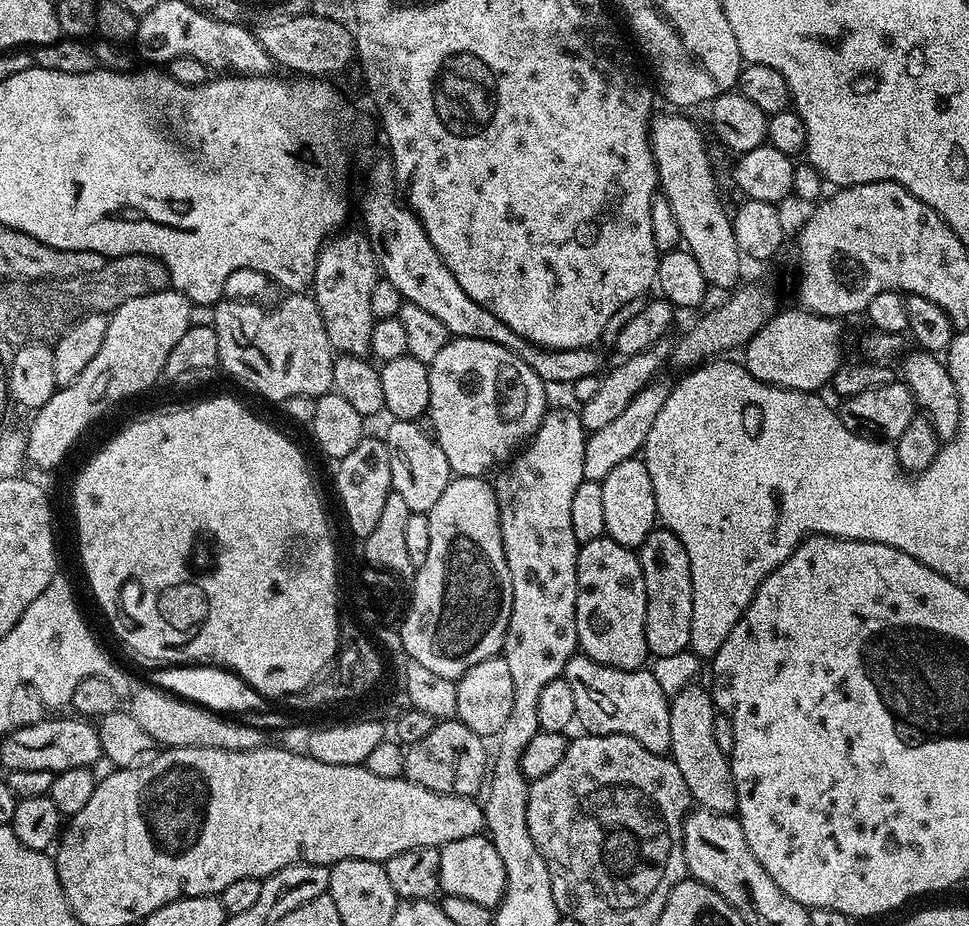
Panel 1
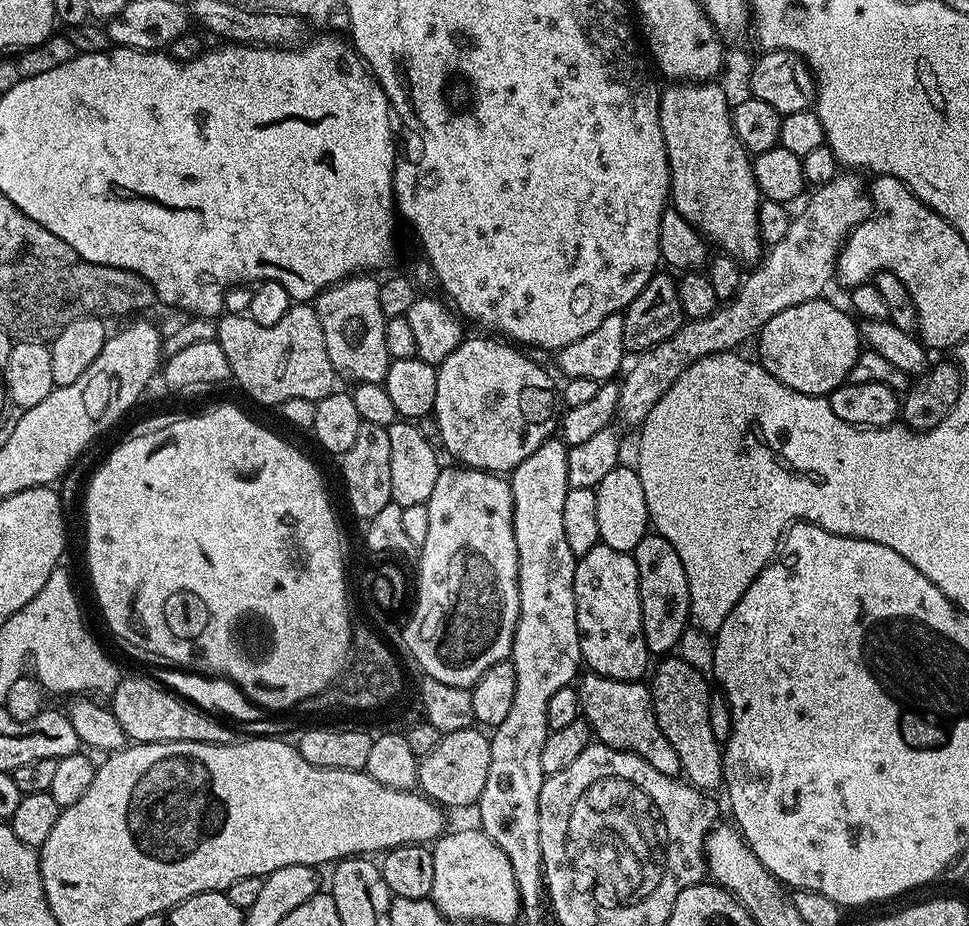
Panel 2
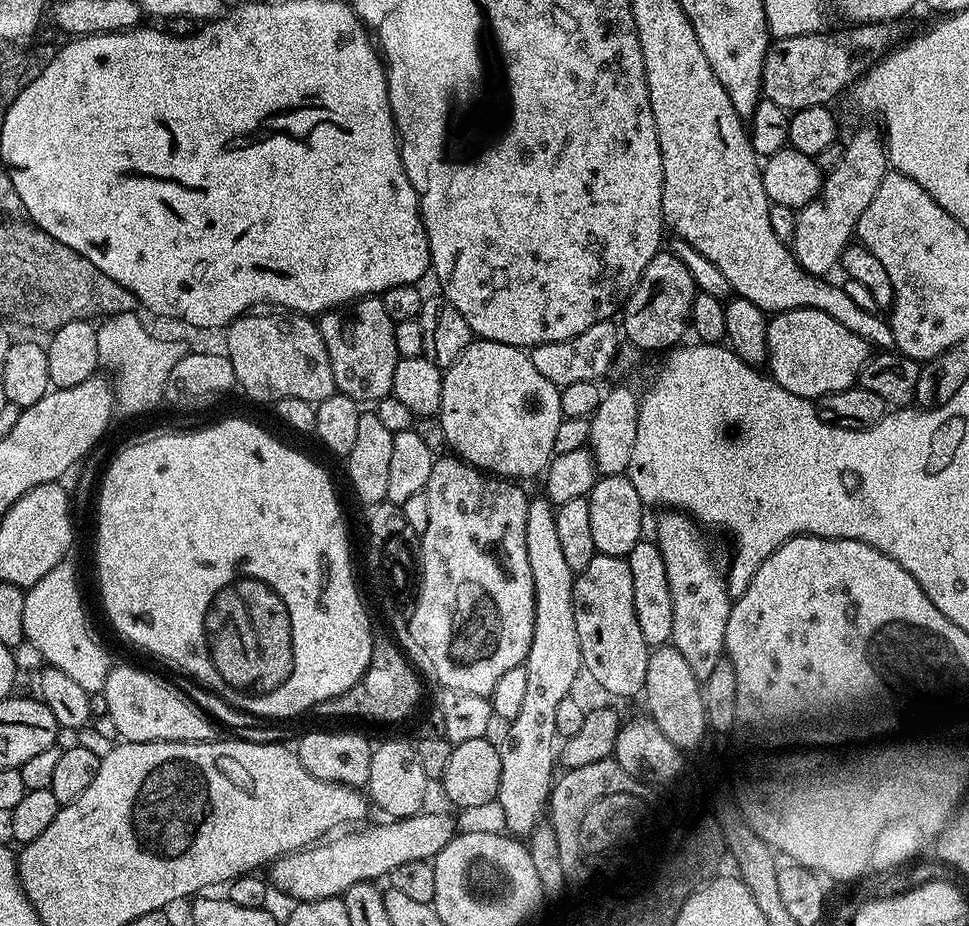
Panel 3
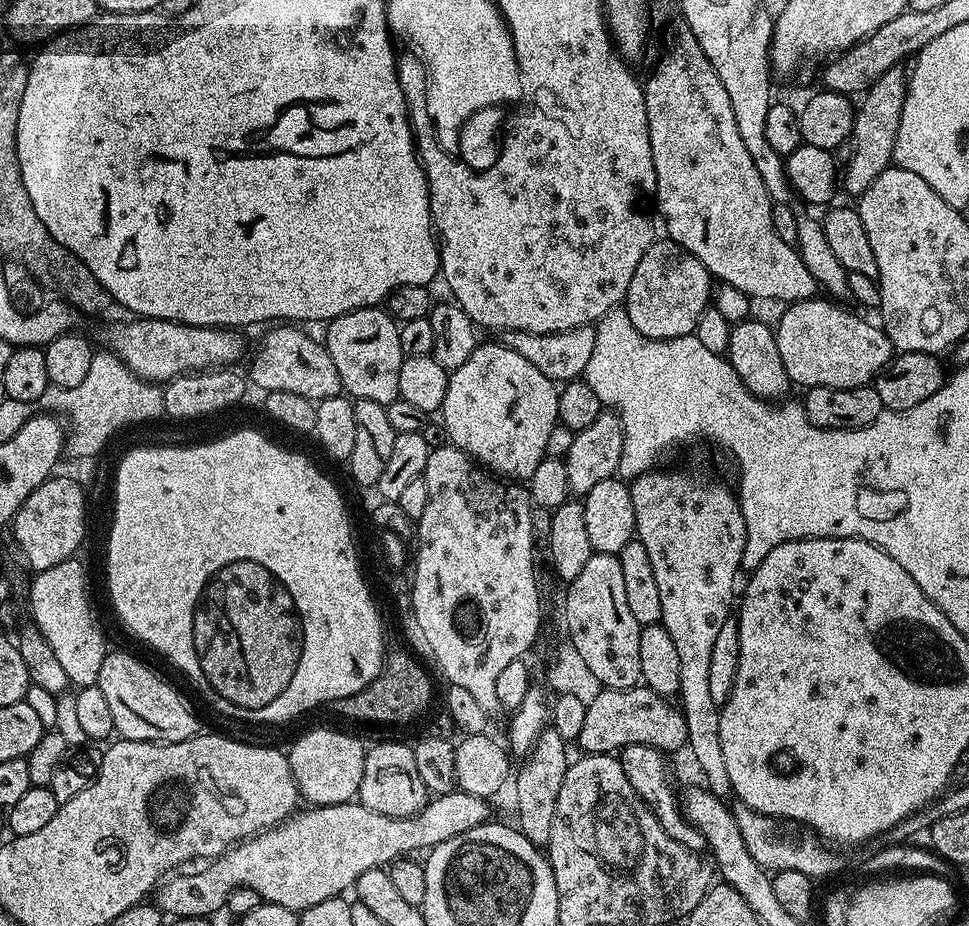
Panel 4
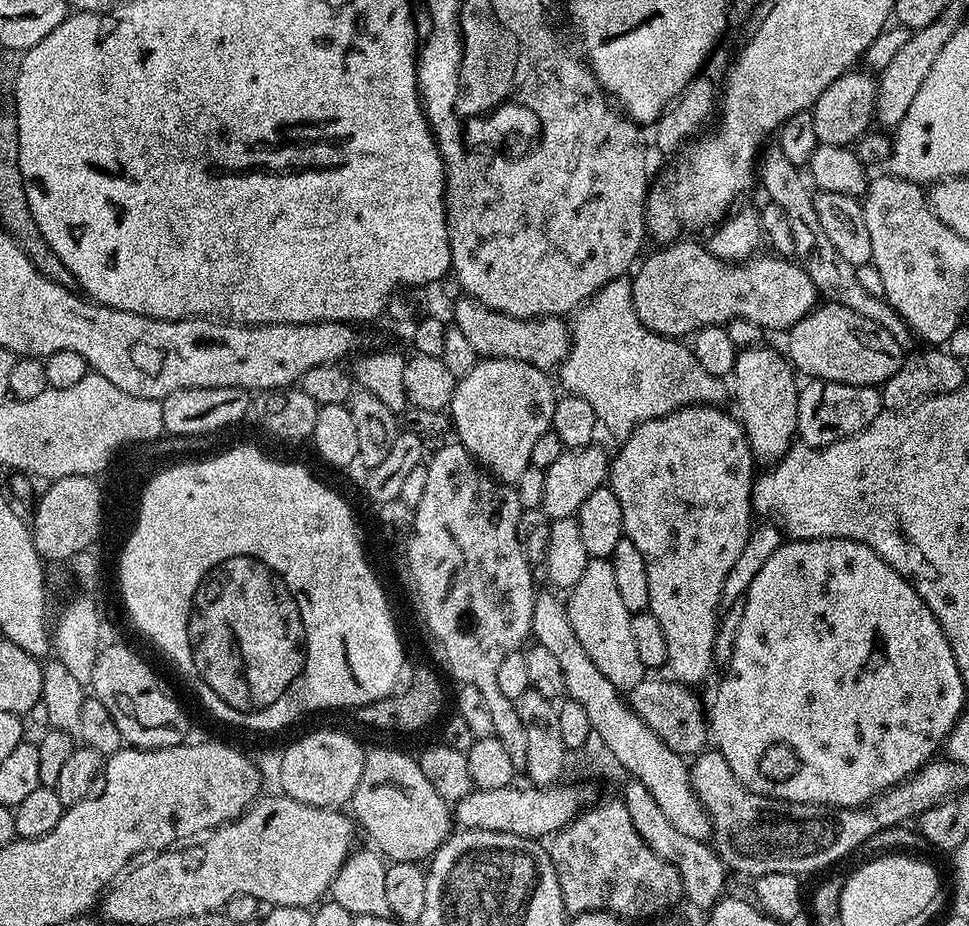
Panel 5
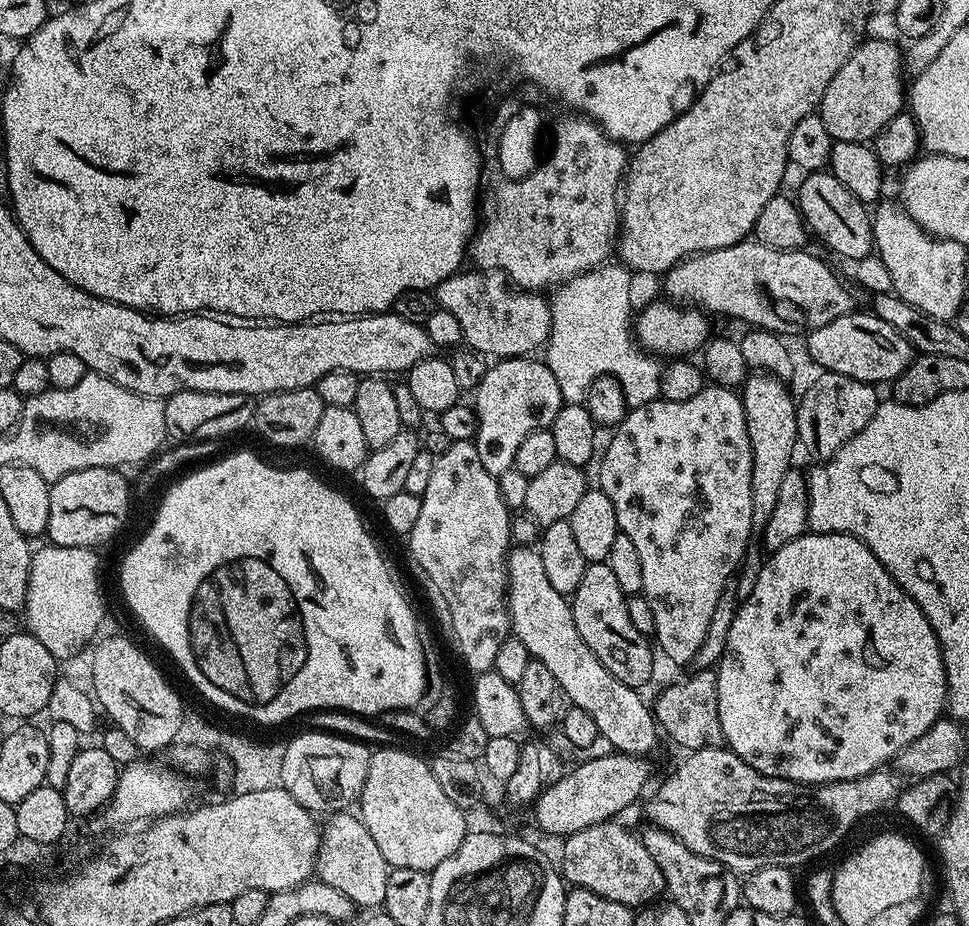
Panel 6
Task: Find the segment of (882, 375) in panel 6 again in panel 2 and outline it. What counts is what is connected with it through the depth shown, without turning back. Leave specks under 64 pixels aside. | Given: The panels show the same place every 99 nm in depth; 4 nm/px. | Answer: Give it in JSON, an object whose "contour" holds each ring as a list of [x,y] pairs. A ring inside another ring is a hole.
{"contour":[[[821,298],[790,306],[790,310],[782,310],[782,314],[774,314],[758,334],[758,363],[771,376],[778,378],[778,382],[790,390],[798,390],[798,394],[827,397],[847,381],[862,351],[857,321],[845,312],[838,305],[831,304],[828,298]]]}

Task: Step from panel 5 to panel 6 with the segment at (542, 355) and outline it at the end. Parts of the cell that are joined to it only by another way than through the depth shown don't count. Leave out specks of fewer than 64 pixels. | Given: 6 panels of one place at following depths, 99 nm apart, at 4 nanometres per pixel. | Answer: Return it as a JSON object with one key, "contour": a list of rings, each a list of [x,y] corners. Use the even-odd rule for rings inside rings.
{"contour":[[[461,270],[450,281],[450,307],[462,326],[464,344],[471,351],[496,360],[528,358],[539,353],[548,343],[552,325],[551,303],[545,297],[543,300],[543,295],[513,286],[503,272],[471,271]]]}

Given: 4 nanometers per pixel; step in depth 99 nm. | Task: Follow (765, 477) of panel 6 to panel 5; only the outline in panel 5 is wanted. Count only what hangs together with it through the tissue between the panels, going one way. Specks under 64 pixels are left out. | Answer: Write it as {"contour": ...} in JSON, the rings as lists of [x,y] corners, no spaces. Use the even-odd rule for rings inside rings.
{"contour":[[[764,342],[739,349],[730,377],[730,392],[733,401],[736,400],[736,414],[747,435],[753,459],[762,466],[779,461],[791,448],[797,426],[798,376],[787,355],[781,349],[779,352],[767,348]]]}

